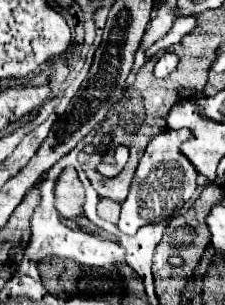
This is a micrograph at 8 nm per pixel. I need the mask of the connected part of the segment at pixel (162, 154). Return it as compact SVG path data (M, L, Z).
M180 129L180 131L162 131L148 143L148 147L140 159L140 165L136 169L136 175L132 179L130 193L128 193L126 201L122 203L122 213L120 213L120 221L118 221L118 229L122 233L134 235L146 223L168 221L192 197L192 193L196 189L198 173L194 171L190 161L180 153L180 145L186 139L190 139L190 131Z

